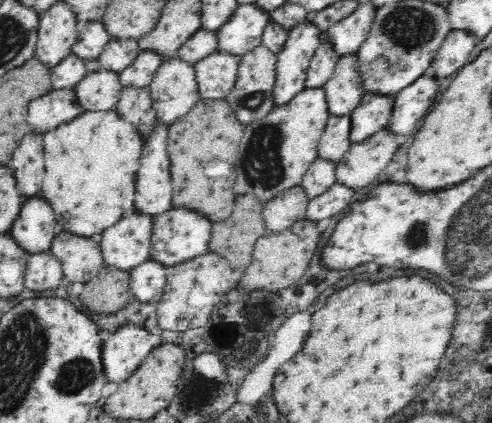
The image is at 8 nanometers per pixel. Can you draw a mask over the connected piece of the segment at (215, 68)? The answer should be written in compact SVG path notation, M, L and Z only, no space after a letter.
M216 52L195 64L198 95L202 99L226 99L237 79L240 57Z

